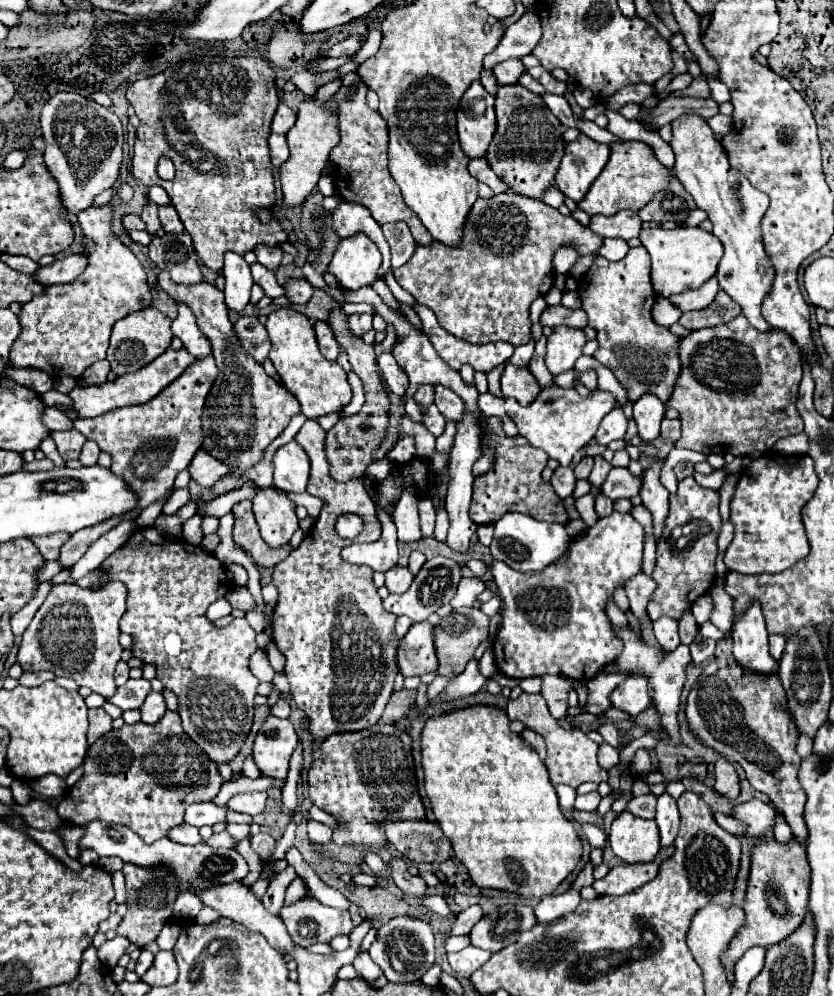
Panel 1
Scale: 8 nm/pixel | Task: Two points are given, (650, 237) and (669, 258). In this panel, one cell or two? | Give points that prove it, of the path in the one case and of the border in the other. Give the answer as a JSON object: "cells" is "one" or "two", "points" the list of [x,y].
{"cells":"one","points":[[662,253]]}

